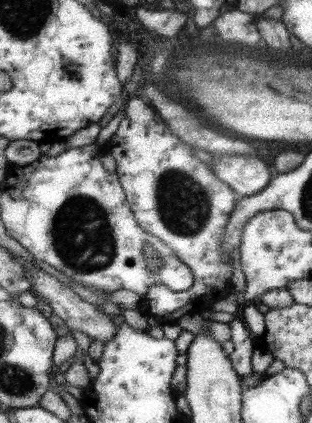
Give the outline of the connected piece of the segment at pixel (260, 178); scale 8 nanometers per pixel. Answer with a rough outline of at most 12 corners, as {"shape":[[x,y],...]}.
{"shape":[[215,157],[209,167],[243,199],[275,177],[257,157]]}

